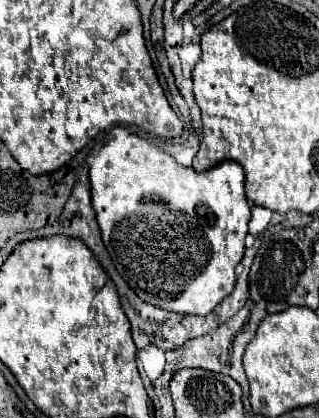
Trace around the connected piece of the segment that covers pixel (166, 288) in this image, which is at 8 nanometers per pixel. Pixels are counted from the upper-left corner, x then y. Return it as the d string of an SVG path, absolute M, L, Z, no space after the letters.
M126 134L126 136L118 136L108 140L98 154L94 156L94 160L90 160L90 184L92 184L92 206L96 210L96 218L102 230L102 240L104 246L116 266L116 270L120 272L120 276L128 282L128 286L148 304L154 304L158 308L170 310L170 312L178 312L178 314L198 314L198 316L206 316L210 314L224 296L228 296L234 290L236 284L236 266L240 264L242 256L244 256L244 238L248 234L248 222L250 222L250 204L244 192L244 170L238 162L220 162L218 166L214 166L212 170L204 170L204 172L196 172L194 168L184 168L180 166L168 152L160 150L158 146L150 144L146 138L140 138L136 134Z

